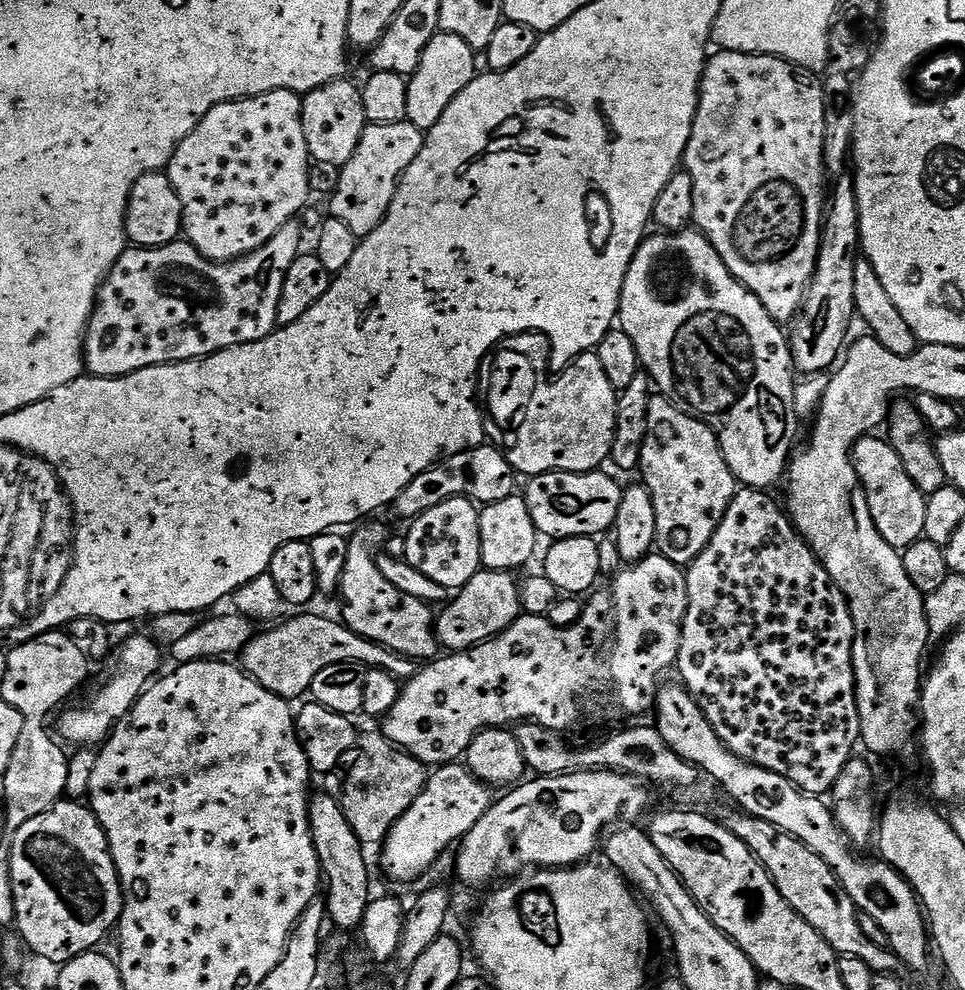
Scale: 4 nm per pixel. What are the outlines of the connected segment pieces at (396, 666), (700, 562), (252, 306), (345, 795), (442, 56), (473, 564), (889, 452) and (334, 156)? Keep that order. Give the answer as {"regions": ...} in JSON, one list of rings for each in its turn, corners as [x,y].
{"regions":[[[[299,614],[269,627],[269,632],[264,632],[261,636],[260,633],[255,635],[244,647],[244,671],[266,690],[289,702],[296,702],[299,696],[307,697],[311,693],[314,678],[318,678],[320,671],[326,670],[326,666],[359,664],[365,669],[377,668],[389,672],[401,682],[407,682],[416,675],[417,661],[407,660],[405,656],[391,652],[389,648],[383,648],[380,644],[354,634],[354,630],[350,630],[347,624],[336,620]]],[[[741,487],[737,491],[735,498],[730,502],[730,506],[726,510],[726,514],[722,518],[722,522],[718,526],[718,530],[714,530],[714,534],[710,538],[710,542],[702,550],[702,554],[686,568],[686,586],[688,587],[688,609],[684,615],[684,625],[682,626],[682,638],[680,639],[680,649],[678,650],[678,658],[676,659],[676,668],[680,672],[679,679],[682,681],[684,688],[687,689],[689,695],[692,696],[697,706],[701,708],[702,714],[709,720],[710,726],[717,732],[718,738],[724,743],[730,751],[738,758],[746,760],[751,764],[756,764],[760,768],[765,768],[766,771],[773,771],[774,774],[780,774],[784,778],[789,779],[796,788],[807,793],[809,796],[823,797],[825,794],[831,793],[833,786],[838,782],[838,778],[842,774],[842,770],[848,765],[848,761],[853,759],[852,752],[858,748],[860,740],[860,719],[858,718],[858,702],[856,701],[856,679],[854,678],[854,666],[852,665],[852,647],[854,646],[854,622],[852,615],[848,609],[846,598],[838,590],[838,586],[830,578],[830,574],[826,574],[826,570],[820,565],[819,558],[812,553],[812,549],[808,547],[808,543],[800,537],[795,524],[786,515],[785,509],[780,508],[771,500],[769,493],[764,490],[754,488]]],[[[296,222],[288,224],[278,230],[266,246],[226,264],[206,259],[183,238],[157,248],[125,248],[96,295],[96,308],[92,311],[84,342],[87,371],[93,376],[125,376],[159,364],[203,360],[215,352],[258,342],[269,336],[277,327],[278,298],[282,298],[286,270],[290,270],[302,252],[298,225]]],[[[376,734],[372,740],[372,756],[360,756],[353,762],[344,780],[344,789],[338,792],[342,810],[360,843],[383,845],[398,818],[402,818],[402,814],[414,806],[418,794],[422,794],[429,775],[429,769],[421,760],[392,745],[383,734]]],[[[437,32],[434,38],[430,38],[430,46],[422,54],[422,62],[418,62],[418,70],[408,80],[408,93],[406,94],[406,114],[408,120],[421,130],[427,130],[446,114],[446,106],[458,98],[466,86],[478,75],[474,66],[476,52],[462,38],[458,38],[449,32]]],[[[459,496],[450,498],[446,502],[438,502],[438,506],[426,510],[407,525],[408,532],[404,536],[406,550],[404,559],[414,570],[422,570],[426,578],[438,582],[438,586],[449,590],[459,590],[474,578],[474,574],[481,571],[480,562],[480,508],[473,501]]],[[[869,434],[859,440],[852,450],[852,460],[856,463],[856,473],[864,488],[874,526],[878,526],[878,534],[886,538],[891,548],[903,550],[923,537],[928,502],[918,486],[910,482],[910,474],[906,474],[906,466],[902,466],[902,458],[898,458],[891,443],[887,439],[875,440],[876,438]]],[[[341,78],[307,93],[303,102],[302,130],[306,130],[309,157],[315,163],[317,160],[320,164],[329,164],[333,170],[343,168],[350,158],[354,158],[354,150],[358,150],[364,127],[369,124],[362,106],[360,88],[352,85],[348,78]]]]}

